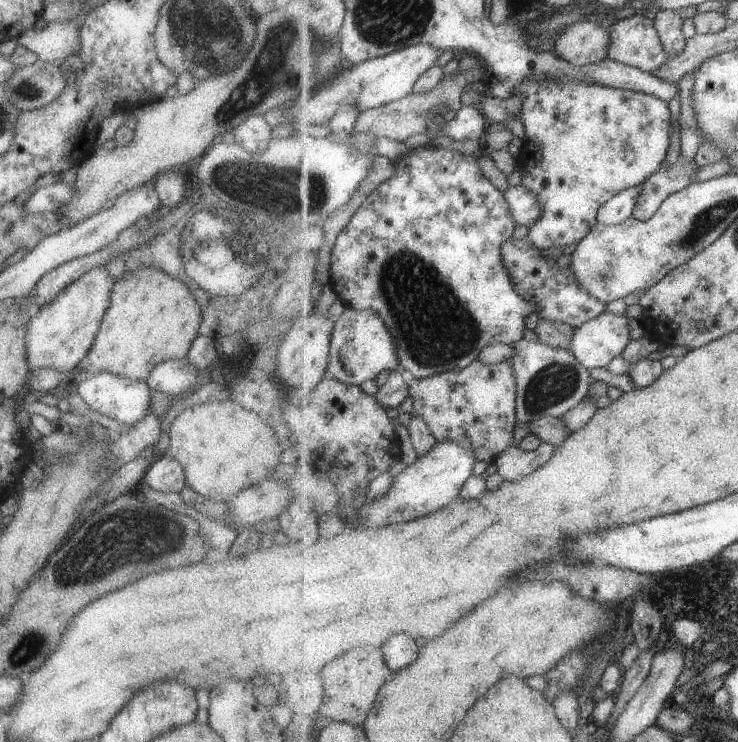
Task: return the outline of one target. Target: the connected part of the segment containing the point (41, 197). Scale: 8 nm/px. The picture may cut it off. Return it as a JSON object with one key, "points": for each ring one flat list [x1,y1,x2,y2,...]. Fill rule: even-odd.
{"points":[[58,182,53,185,36,188,25,202,27,213,55,213,65,202,74,196,74,188]]}

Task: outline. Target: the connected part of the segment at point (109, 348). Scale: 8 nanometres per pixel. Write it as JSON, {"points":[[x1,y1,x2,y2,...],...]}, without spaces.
{"points":[[140,266,122,278,117,278,110,294,108,310,86,355,88,367,83,371,84,377,107,372,133,381,146,381,158,363,187,356,193,340,199,335,203,314,201,306,184,281,172,278,158,269]]}

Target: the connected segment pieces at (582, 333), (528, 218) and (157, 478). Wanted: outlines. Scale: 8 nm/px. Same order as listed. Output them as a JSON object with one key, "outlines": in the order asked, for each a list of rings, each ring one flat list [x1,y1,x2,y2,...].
{"outlines":[[[602,313,576,329,572,352,590,370,607,367,614,358,622,356,633,341,632,318,628,315]],[[524,182,507,190,506,194,517,224,525,224,532,228,544,216,544,205,538,195]],[[165,455,159,456,147,468,142,482,165,493,179,493,187,486,183,466,175,458]]]}

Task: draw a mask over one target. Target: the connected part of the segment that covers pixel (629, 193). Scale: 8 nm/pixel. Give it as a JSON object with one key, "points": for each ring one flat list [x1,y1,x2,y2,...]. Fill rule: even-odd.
{"points":[[644,185,633,186,611,198,599,210,599,222,612,226,622,224,632,218,643,190]]}

